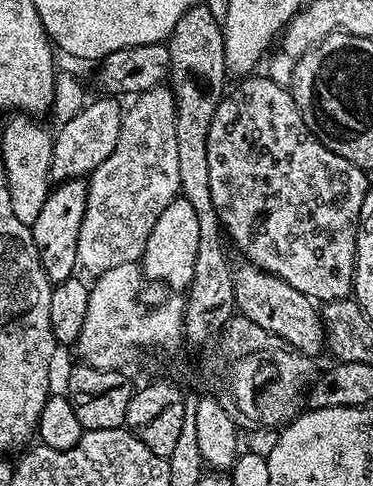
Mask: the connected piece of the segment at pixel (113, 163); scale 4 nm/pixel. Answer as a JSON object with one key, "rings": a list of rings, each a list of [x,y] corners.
{"rings":[[[162,84],[130,102],[121,116],[115,152],[87,178],[87,212],[83,212],[83,225],[79,227],[77,265],[90,276],[119,268],[119,264],[140,263],[159,212],[181,193],[175,94]]]}

